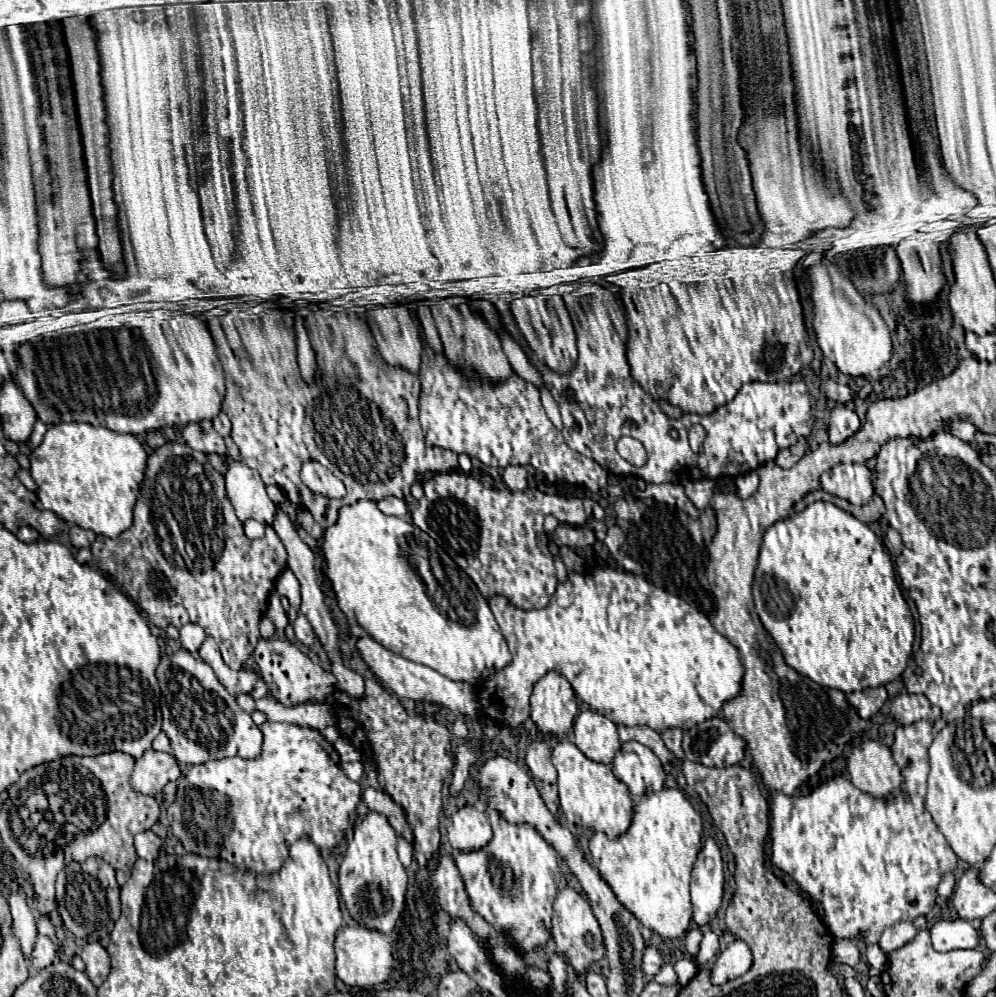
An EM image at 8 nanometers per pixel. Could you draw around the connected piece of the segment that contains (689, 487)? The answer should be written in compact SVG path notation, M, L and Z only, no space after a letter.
M692 480L684 488L686 488L688 498L694 502L694 506L698 510L704 510L712 498L712 488L716 488L716 484L722 484L722 482L720 480Z

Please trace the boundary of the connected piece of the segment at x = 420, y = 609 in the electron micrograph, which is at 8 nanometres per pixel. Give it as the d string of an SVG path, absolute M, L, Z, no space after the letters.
M358 500L356 504L340 508L336 524L332 524L332 528L326 528L322 536L326 566L324 572L336 594L336 604L346 616L350 610L356 622L384 648L412 662L424 664L450 680L480 684L488 674L502 670L512 660L508 644L494 620L494 614L488 608L486 598L478 592L476 584L440 546L426 550L426 560L420 568L416 568L416 562L414 566L410 566L410 554L400 554L404 552L402 546L406 543L405 536L409 534L416 537L416 526L398 516L382 514L372 500Z

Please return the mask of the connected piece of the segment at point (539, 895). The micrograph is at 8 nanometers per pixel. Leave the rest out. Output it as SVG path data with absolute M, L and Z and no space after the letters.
M488 808L486 812L492 822L492 840L478 854L458 852L454 862L462 874L472 910L498 932L508 934L514 948L526 954L536 946L546 946L552 938L550 920L558 892L558 856L530 824L510 824L494 810Z

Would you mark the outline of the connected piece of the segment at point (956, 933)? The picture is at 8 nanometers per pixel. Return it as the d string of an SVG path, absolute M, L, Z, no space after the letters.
M940 920L930 928L932 946L938 952L948 952L956 948L976 948L980 934L968 920Z

